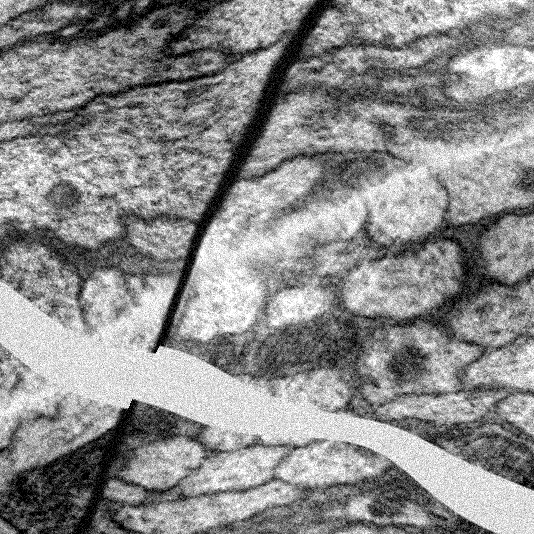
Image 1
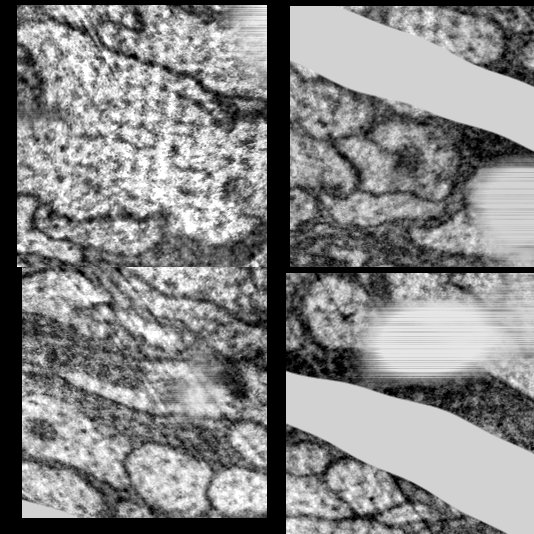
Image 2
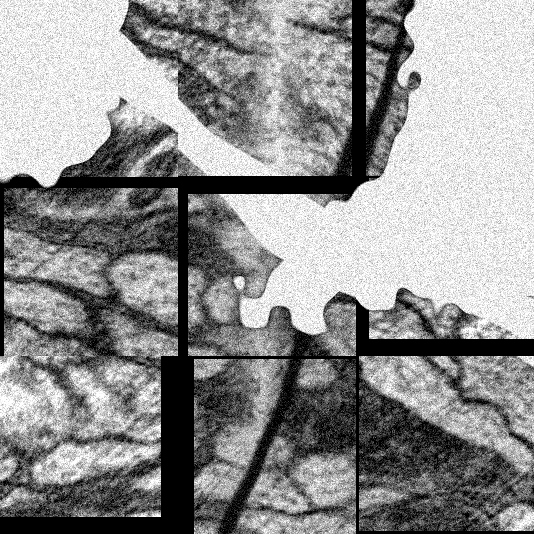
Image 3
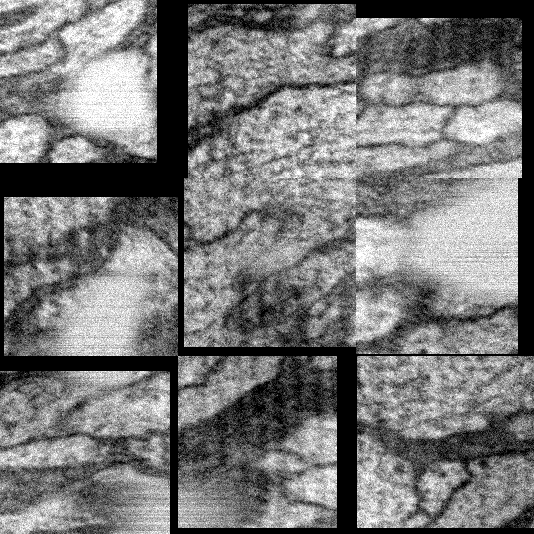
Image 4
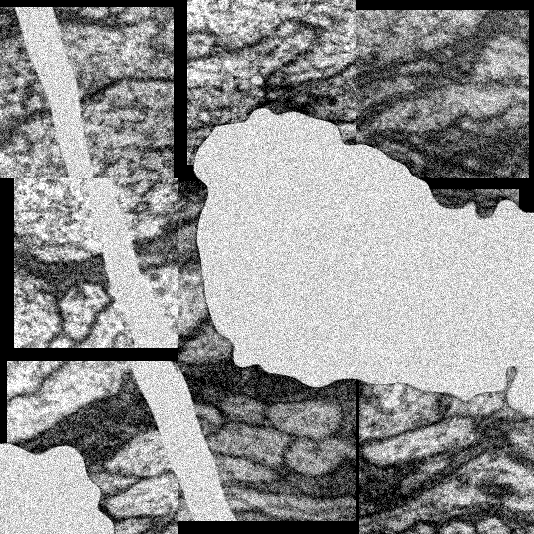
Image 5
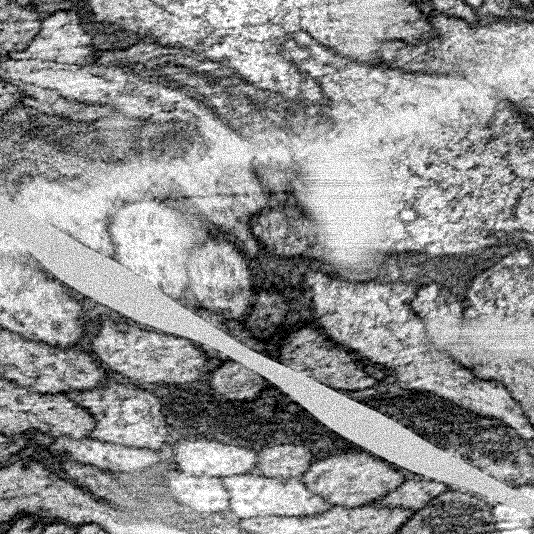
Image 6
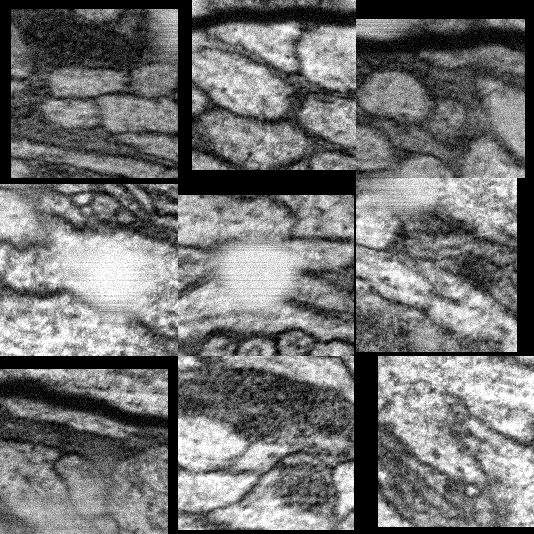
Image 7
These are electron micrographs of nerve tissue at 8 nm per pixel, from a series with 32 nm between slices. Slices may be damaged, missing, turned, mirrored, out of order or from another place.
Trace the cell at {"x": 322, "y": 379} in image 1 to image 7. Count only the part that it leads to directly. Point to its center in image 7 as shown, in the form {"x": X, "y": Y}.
{"x": 86, "y": 84}

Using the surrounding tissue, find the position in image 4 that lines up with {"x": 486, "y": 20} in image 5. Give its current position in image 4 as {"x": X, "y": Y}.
{"x": 118, "y": 202}

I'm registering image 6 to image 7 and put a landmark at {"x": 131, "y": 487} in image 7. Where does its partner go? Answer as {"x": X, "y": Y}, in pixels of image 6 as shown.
{"x": 486, "y": 303}

